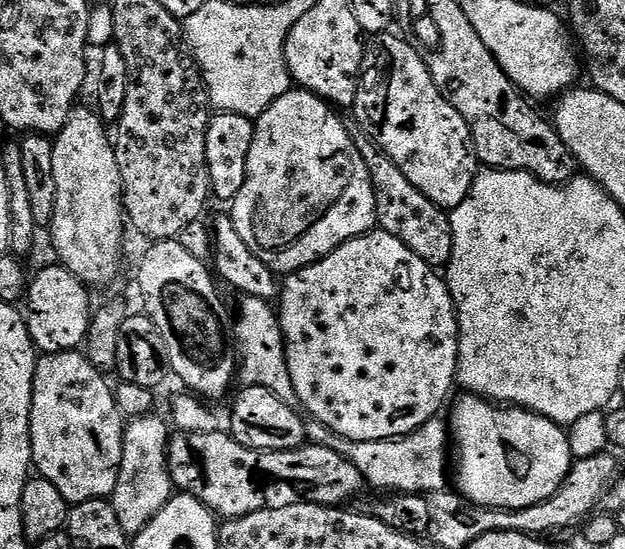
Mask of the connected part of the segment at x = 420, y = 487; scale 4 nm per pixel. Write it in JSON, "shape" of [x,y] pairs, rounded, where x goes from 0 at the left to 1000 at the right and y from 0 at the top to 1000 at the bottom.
{"shape":[[[690,767],[635,801],[598,801],[590,807],[557,805],[528,783],[517,783],[506,794],[504,805],[560,840],[592,883],[635,893],[638,900],[683,903],[699,900],[715,878],[715,801],[710,780],[699,774]]]}

